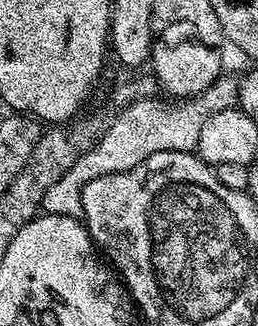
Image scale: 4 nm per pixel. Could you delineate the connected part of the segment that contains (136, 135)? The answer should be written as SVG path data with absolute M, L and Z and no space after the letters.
M220 75L215 82L196 97L184 97L174 103L165 105L160 99L147 98L135 101L118 110L110 118L107 130L102 139L93 147L93 151L85 151L53 187L43 195L41 206L44 214L56 213L58 217L82 218L81 195L85 183L93 183L101 175L113 175L121 171L129 171L137 167L149 155L157 155L157 151L181 151L189 153L197 150L197 139L201 135L201 127L205 127L205 119L213 119L217 111L234 109L239 104L239 81L236 78Z

